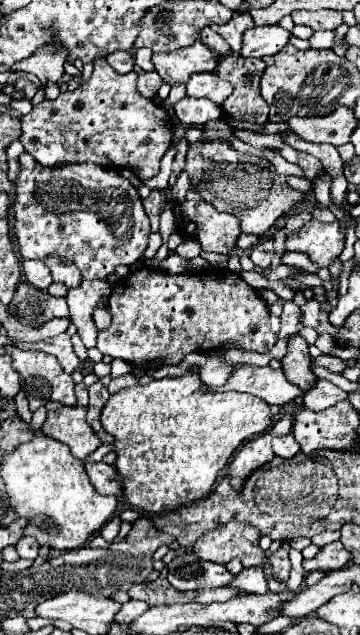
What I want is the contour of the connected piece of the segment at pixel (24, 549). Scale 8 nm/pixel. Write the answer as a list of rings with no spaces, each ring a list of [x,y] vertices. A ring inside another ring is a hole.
[[[22,537],[16,543],[16,551],[18,551],[18,555],[22,559],[32,559],[34,561],[38,557],[38,549],[40,549],[40,545],[38,545],[38,541],[34,537]]]

